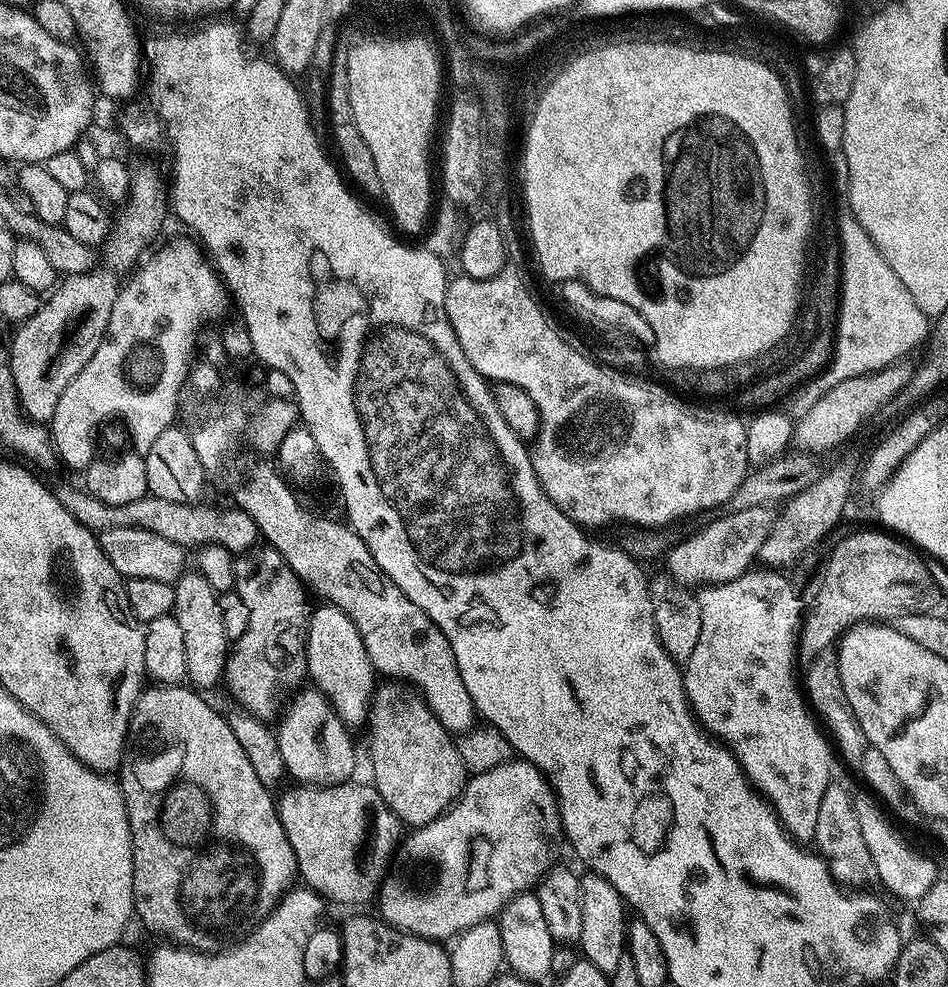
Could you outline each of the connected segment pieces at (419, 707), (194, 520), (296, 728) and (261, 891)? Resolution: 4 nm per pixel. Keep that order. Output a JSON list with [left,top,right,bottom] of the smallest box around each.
[[368,682,470,826],[54,484,258,554],[275,686,356,786],[118,684,298,950]]

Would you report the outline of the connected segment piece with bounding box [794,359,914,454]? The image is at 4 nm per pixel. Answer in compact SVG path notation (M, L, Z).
M907 359L896 360L882 370L874 370L870 374L862 374L858 378L846 378L846 382L840 382L838 386L834 386L818 402L803 409L804 417L801 420L797 419L794 424L795 443L803 451L819 454L828 454L831 448L846 443L871 416L878 415L887 404L891 405L895 401L896 395L911 382L914 368L913 365L910 366L908 363Z

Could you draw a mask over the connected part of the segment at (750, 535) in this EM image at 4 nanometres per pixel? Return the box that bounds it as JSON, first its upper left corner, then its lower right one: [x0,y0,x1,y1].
[666,504,777,586]

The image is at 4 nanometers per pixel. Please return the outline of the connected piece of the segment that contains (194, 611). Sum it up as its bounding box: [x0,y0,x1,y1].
[172,570,230,689]

